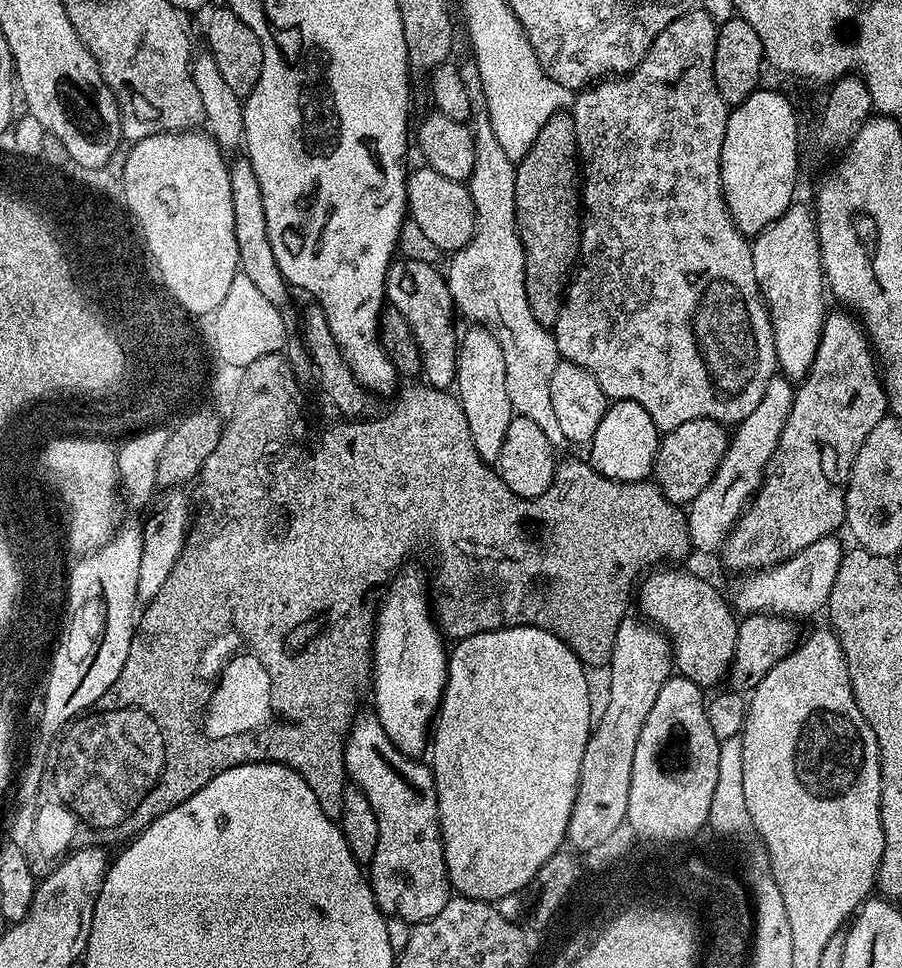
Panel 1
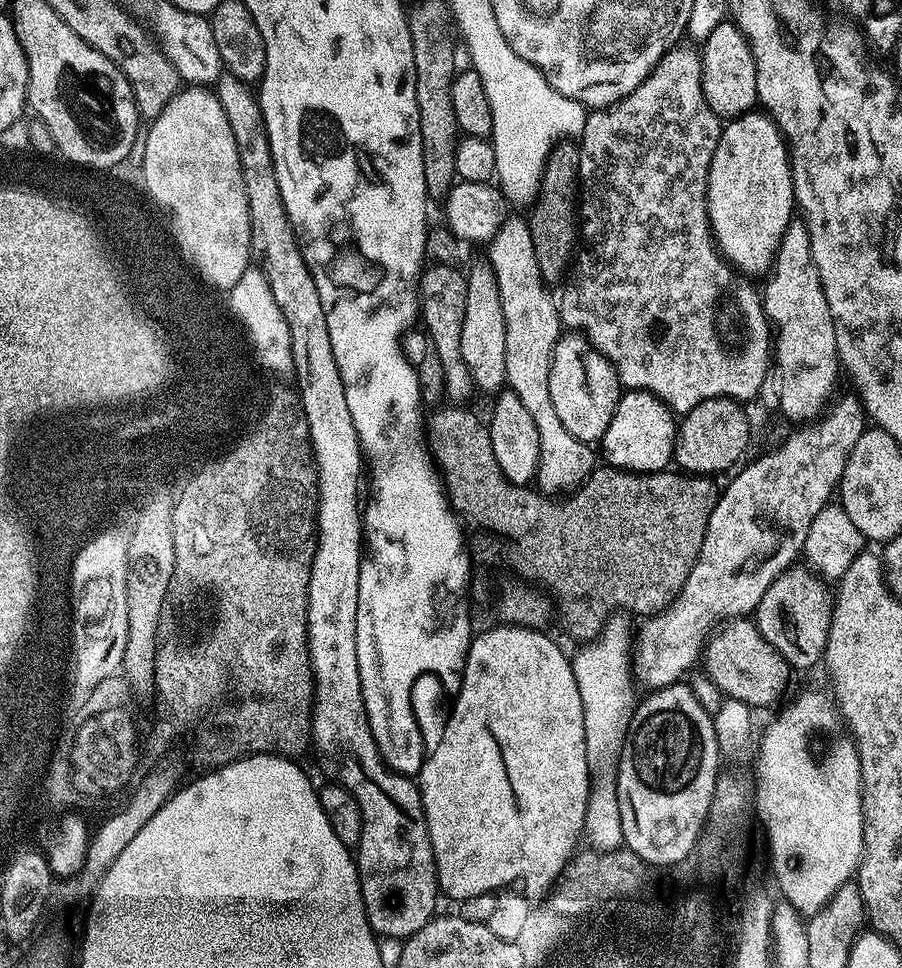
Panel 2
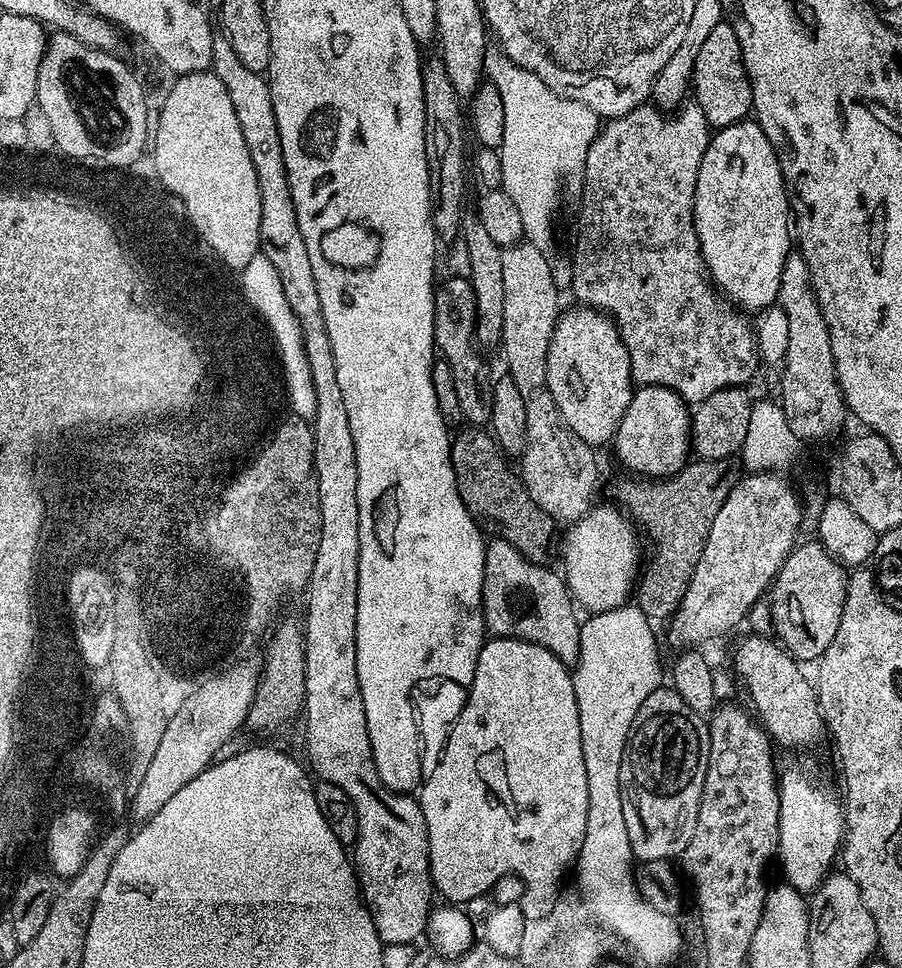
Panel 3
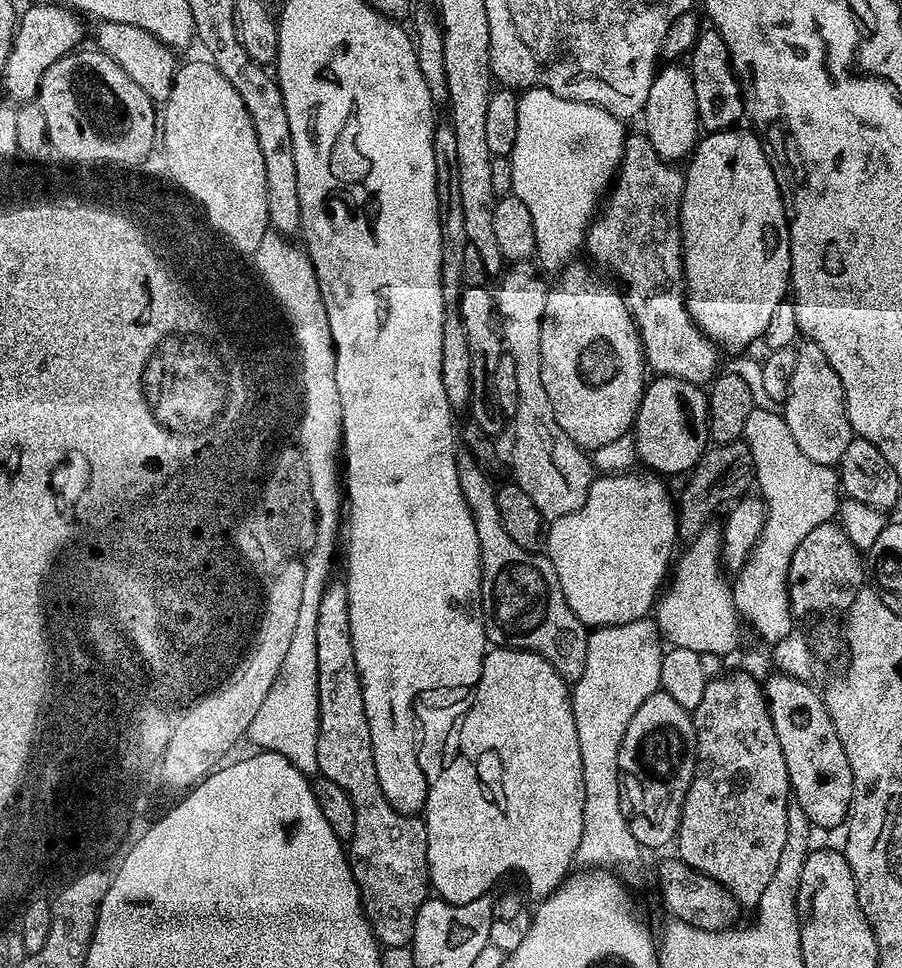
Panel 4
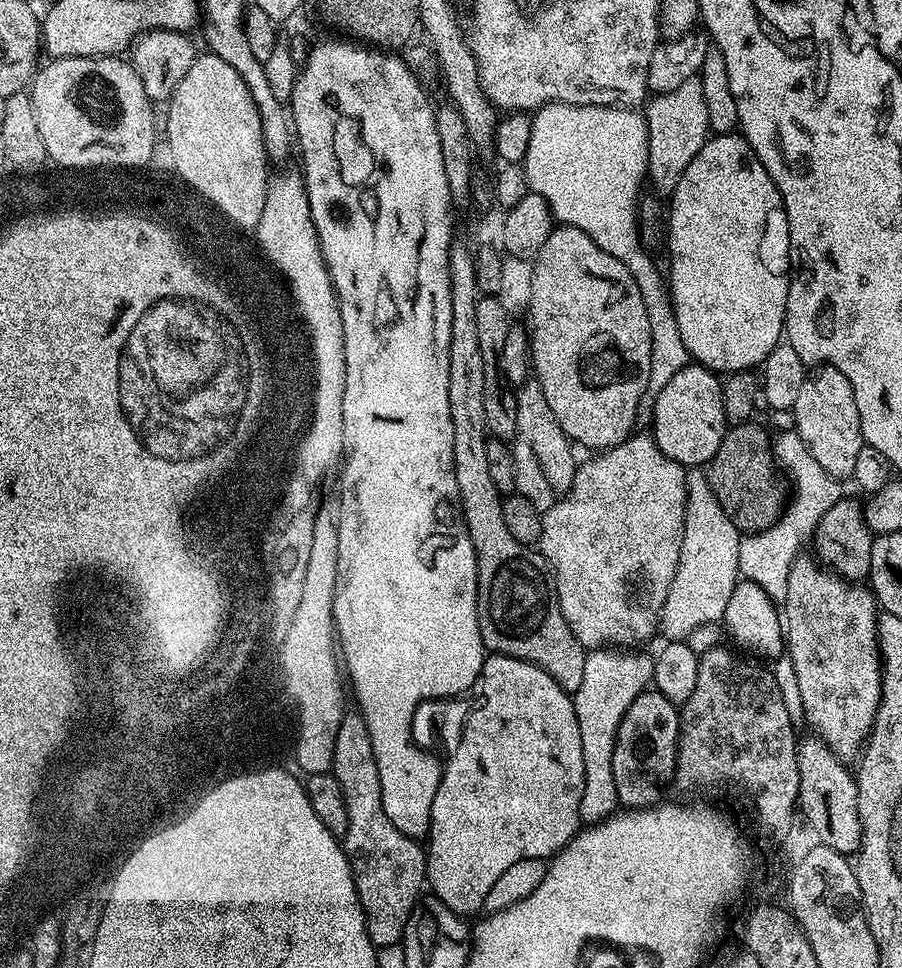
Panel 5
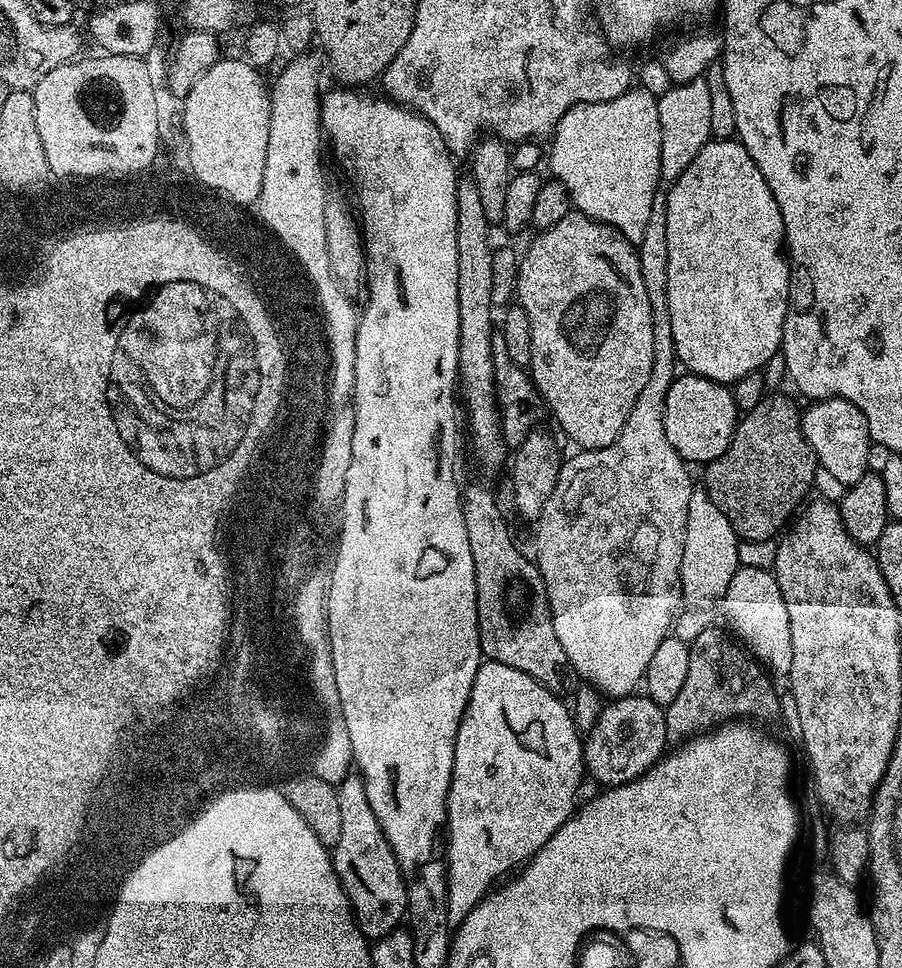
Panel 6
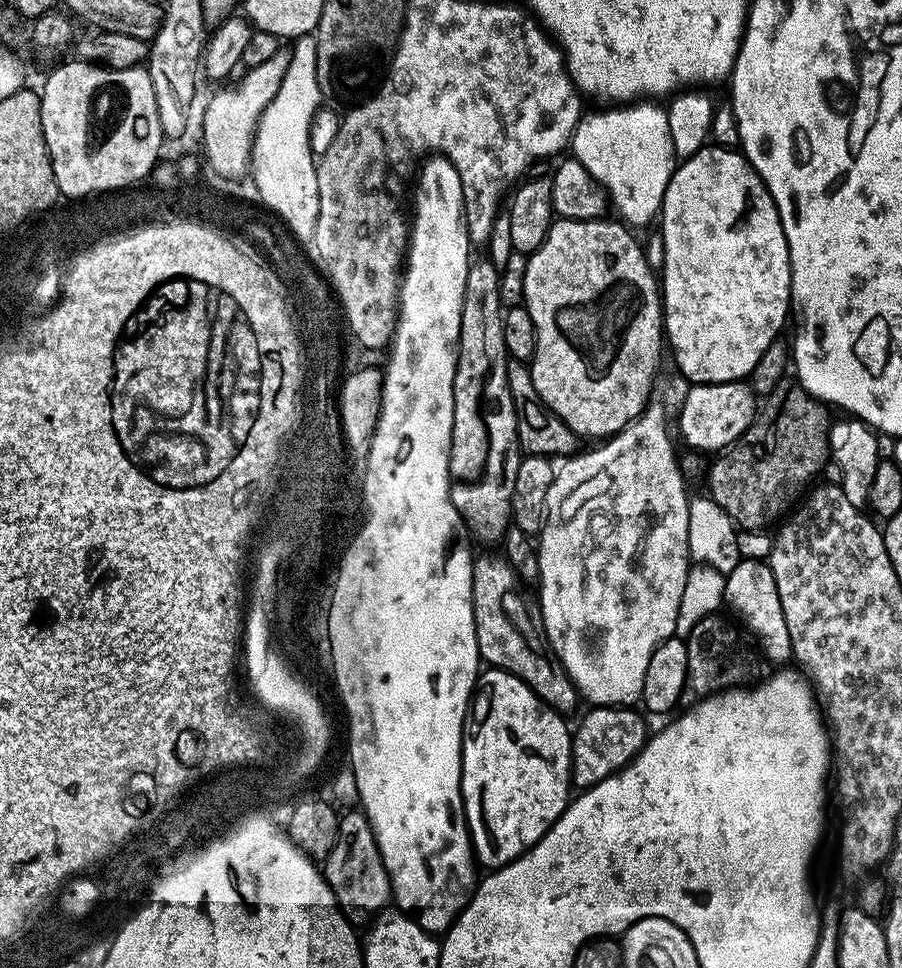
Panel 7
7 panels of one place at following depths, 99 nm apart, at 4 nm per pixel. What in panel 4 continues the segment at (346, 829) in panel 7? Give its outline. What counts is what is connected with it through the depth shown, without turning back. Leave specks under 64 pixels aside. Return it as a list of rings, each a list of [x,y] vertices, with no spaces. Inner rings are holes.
[[[333,579],[324,587],[322,602],[318,602],[318,628],[314,633],[314,638],[318,638],[318,702],[320,703],[320,721],[318,722],[318,766],[319,775],[325,780],[334,782],[342,786],[342,790],[348,792],[354,806],[354,834],[346,848],[348,865],[352,868],[352,873],[356,879],[356,885],[360,891],[360,900],[364,904],[364,914],[368,917],[368,924],[372,928],[377,941],[384,948],[402,948],[412,943],[412,927],[416,921],[416,912],[430,896],[430,881],[428,879],[428,839],[424,829],[423,819],[419,815],[404,816],[401,812],[396,812],[390,802],[382,794],[382,786],[378,782],[378,774],[374,770],[374,750],[370,742],[370,722],[366,722],[366,706],[362,698],[362,686],[360,685],[360,672],[356,668],[354,658],[354,646],[352,645],[352,635],[350,634],[350,610],[348,609],[348,585],[343,579]]]

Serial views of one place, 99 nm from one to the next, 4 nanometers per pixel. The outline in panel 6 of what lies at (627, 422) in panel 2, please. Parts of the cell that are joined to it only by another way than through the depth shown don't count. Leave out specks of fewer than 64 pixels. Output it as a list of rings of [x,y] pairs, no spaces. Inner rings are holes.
[[[691,374],[677,375],[666,394],[664,429],[670,446],[678,450],[685,462],[706,466],[711,460],[717,460],[730,446],[737,423],[738,409],[729,385]]]

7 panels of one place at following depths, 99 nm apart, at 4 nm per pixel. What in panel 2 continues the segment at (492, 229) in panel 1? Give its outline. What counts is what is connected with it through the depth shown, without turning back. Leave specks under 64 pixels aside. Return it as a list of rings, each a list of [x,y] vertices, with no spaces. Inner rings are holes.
[[[509,215],[500,223],[487,248],[486,263],[492,268],[498,284],[502,315],[506,317],[506,384],[522,398],[522,406],[534,414],[534,426],[538,426],[540,469],[536,472],[535,483],[545,494],[574,490],[593,470],[593,449],[562,426],[562,418],[558,418],[558,410],[554,410],[554,401],[550,399],[552,355],[562,335],[560,309],[538,270],[527,219],[523,215]]]

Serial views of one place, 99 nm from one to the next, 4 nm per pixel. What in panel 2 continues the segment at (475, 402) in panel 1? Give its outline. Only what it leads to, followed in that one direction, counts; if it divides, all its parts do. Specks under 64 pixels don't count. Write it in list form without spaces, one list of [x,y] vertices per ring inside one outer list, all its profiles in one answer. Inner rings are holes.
[[[486,262],[475,264],[473,263],[466,272],[468,285],[466,286],[466,314],[462,318],[462,358],[470,370],[473,385],[479,391],[481,388],[484,392],[496,394],[506,384],[506,317],[502,315],[502,300],[498,298],[498,284],[492,268]]]

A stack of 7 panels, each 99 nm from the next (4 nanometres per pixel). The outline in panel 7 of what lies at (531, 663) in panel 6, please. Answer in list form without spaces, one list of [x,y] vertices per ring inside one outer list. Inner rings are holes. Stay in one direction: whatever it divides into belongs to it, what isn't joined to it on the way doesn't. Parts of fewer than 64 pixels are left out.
[[[503,555],[480,556],[472,561],[472,609],[474,610],[474,622],[476,623],[476,637],[478,638],[478,650],[481,661],[493,668],[501,668],[507,672],[513,672],[538,698],[542,698],[544,704],[548,704],[555,712],[569,714],[576,708],[578,693],[574,682],[566,674],[566,670],[556,659],[552,649],[548,647],[548,640],[544,636],[544,623],[540,617],[540,605],[524,588],[525,585],[517,576],[515,570],[508,564]]]

